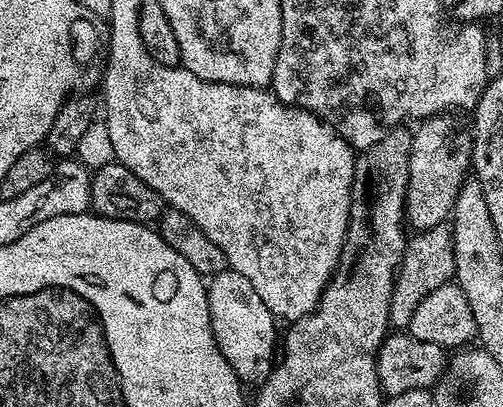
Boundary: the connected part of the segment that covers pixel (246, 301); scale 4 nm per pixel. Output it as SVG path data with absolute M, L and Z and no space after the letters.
M226 269L222 273L211 276L206 286L210 325L222 357L226 357L230 369L234 369L241 384L263 383L278 359L277 320L270 313L270 309L266 309L262 297L258 297L254 285L250 285L250 281L242 277L242 273Z

